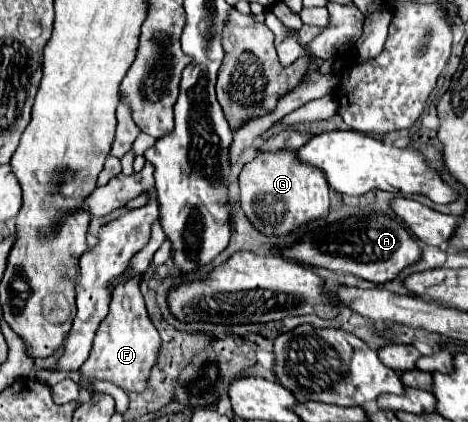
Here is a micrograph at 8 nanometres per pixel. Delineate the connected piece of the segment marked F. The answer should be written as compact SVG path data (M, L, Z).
M134 274L134 276L118 282L118 286L112 294L110 312L104 318L104 322L100 324L100 330L96 332L94 346L92 346L88 360L80 368L84 382L108 380L126 392L144 390L144 386L148 382L148 374L150 374L152 364L156 362L156 354L160 350L160 334L154 328L152 320L148 318L144 298L140 294L140 282L142 282L142 274Z

